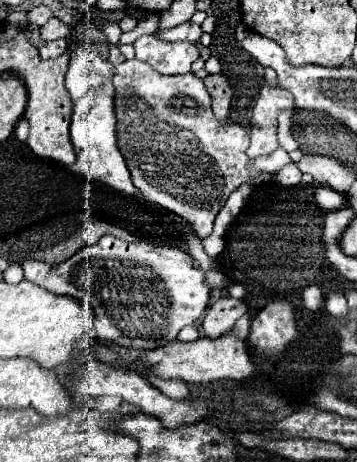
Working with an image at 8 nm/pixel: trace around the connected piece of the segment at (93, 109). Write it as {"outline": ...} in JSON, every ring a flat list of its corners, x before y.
{"outline":[[89,41,80,43,70,57,70,67,66,73,66,89,72,95,74,111,70,123,70,139,76,151,76,163,72,171,86,173,96,181,112,187,118,193,134,195,136,187,130,181,126,161,118,149,116,141,116,117,114,117,114,87,112,87,114,67,102,59,98,47]]}

